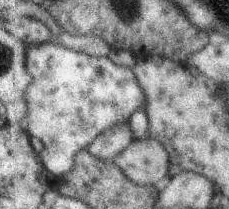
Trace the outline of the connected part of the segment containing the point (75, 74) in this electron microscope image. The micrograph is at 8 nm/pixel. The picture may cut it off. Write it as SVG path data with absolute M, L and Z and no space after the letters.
M55 39L39 45L26 46L27 69L33 77L33 83L26 93L29 111L25 128L39 145L41 159L47 170L52 175L66 178L75 167L76 154L79 154L80 150L86 150L86 147L94 142L97 134L130 120L136 108L141 106L146 111L149 98L145 95L145 90L133 69L114 64L107 55L99 57L72 50L56 43Z

